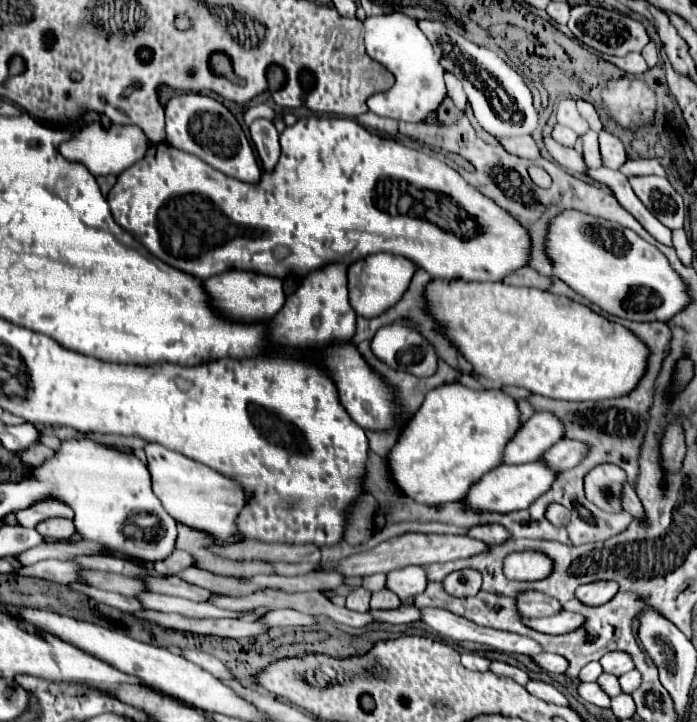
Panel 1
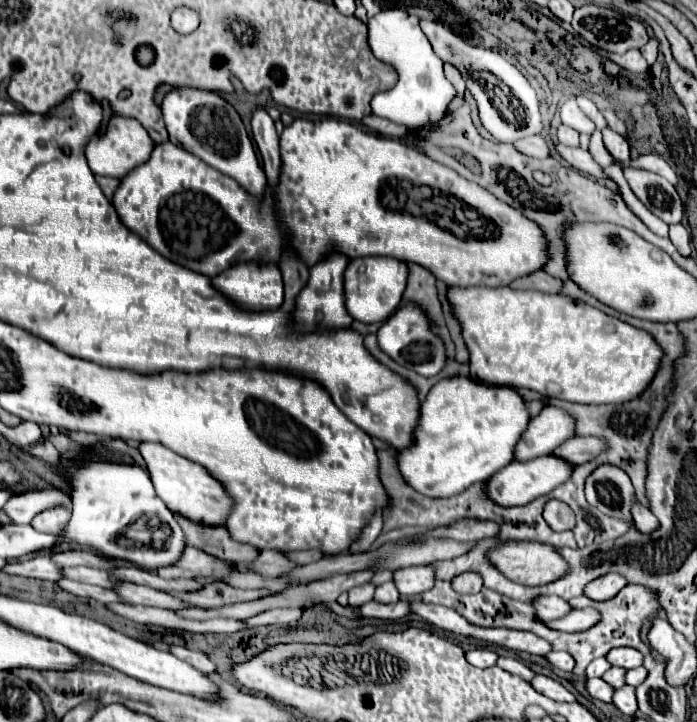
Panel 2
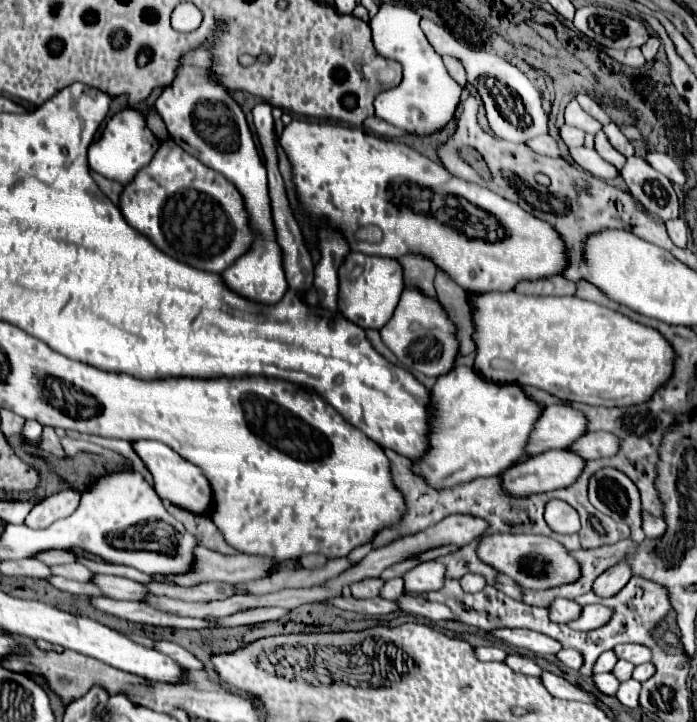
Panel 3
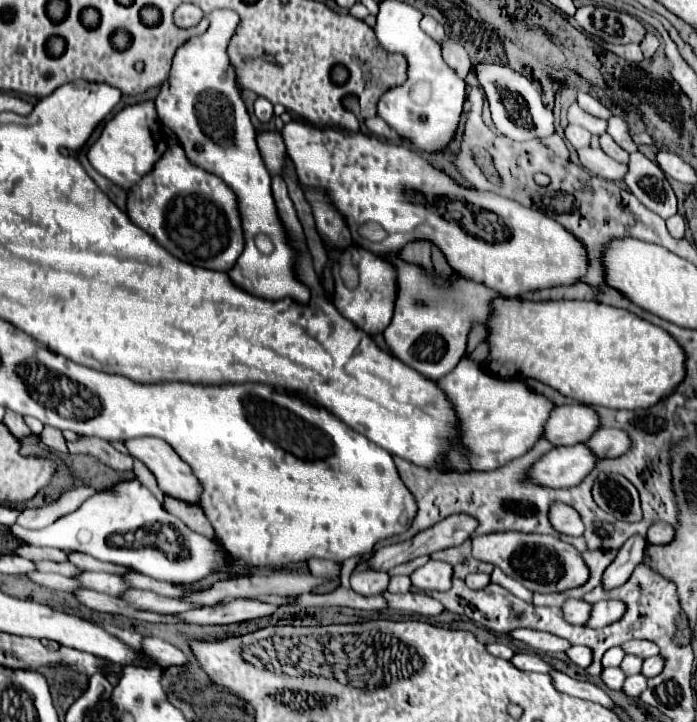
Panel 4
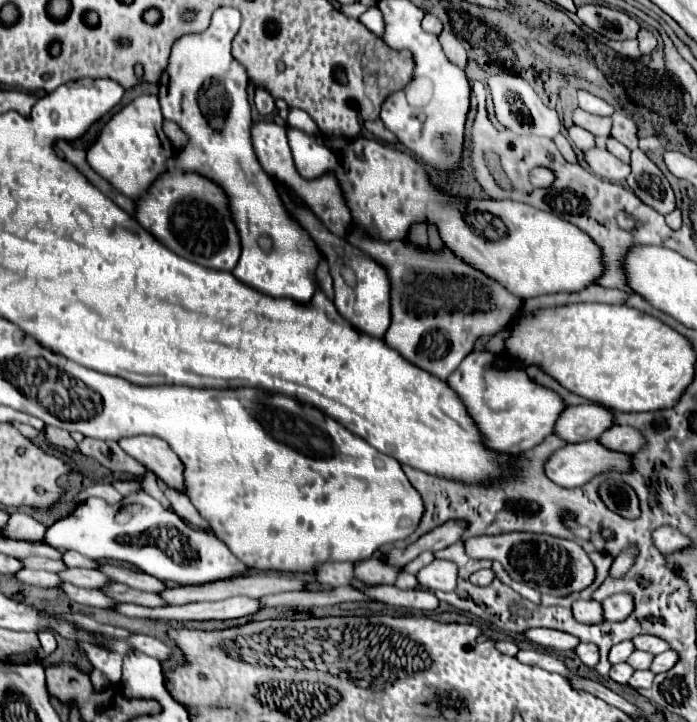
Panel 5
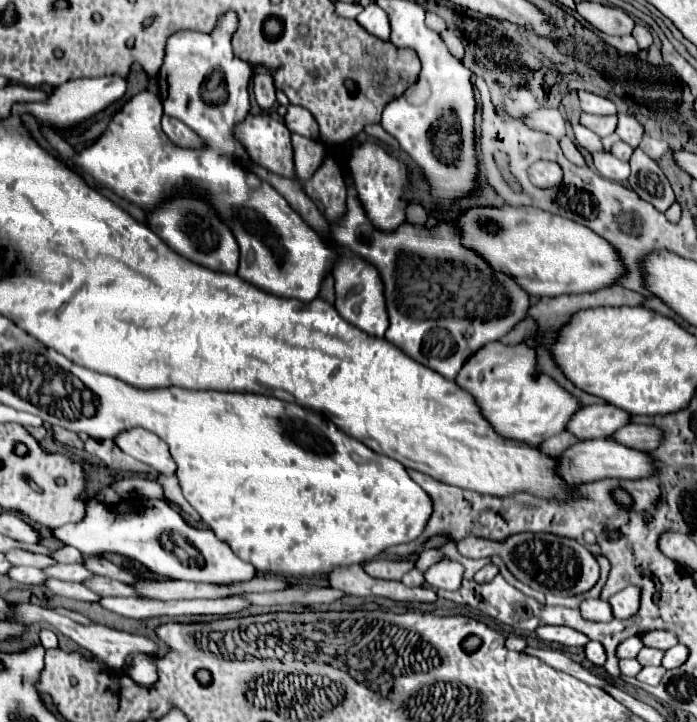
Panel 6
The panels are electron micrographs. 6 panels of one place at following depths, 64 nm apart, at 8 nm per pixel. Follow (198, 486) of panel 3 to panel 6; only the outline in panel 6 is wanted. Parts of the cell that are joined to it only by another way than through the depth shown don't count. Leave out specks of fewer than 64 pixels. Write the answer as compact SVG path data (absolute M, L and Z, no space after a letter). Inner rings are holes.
M132 428L128 432L120 432L114 438L116 446L130 454L132 458L150 464L152 468L156 468L160 474L174 474L176 464L168 452L168 446L164 444L164 440L160 440L156 434L144 430L144 428Z

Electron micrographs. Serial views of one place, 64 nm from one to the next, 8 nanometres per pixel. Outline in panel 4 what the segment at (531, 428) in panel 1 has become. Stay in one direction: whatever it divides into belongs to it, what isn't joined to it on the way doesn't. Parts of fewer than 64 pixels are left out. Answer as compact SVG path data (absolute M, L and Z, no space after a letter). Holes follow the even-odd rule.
M586 404L556 406L546 422L544 438L556 446L572 446L586 442L600 428L600 416Z

